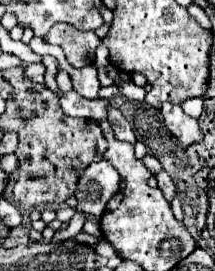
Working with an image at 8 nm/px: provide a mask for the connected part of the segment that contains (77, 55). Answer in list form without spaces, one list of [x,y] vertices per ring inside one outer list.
[[[54,24],[50,32],[44,36],[44,42],[56,44],[64,50],[66,60],[74,68],[82,68],[94,62],[94,50],[100,44],[94,32],[74,30],[70,24]]]

